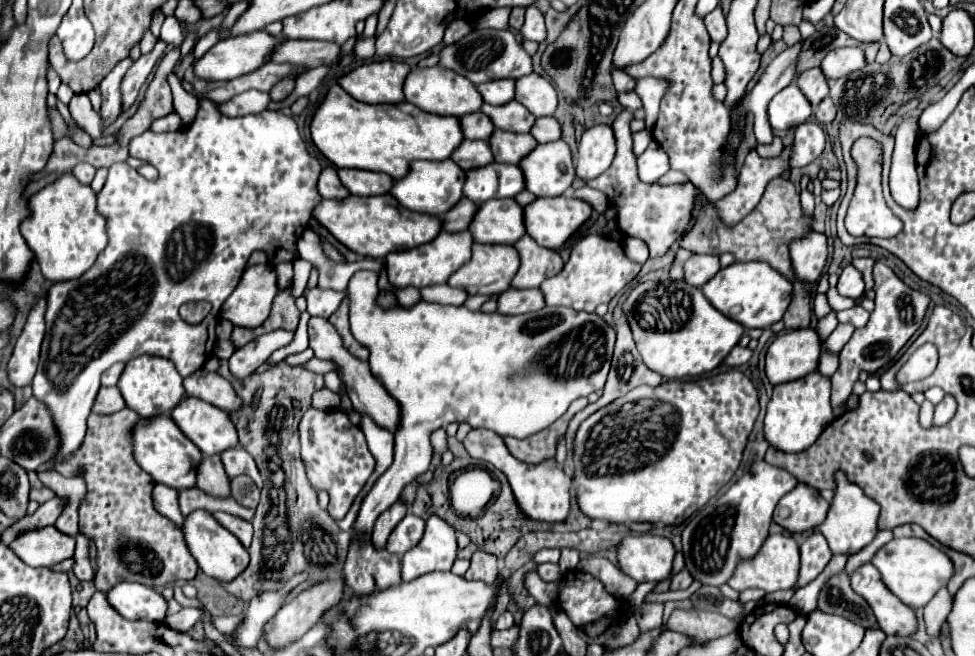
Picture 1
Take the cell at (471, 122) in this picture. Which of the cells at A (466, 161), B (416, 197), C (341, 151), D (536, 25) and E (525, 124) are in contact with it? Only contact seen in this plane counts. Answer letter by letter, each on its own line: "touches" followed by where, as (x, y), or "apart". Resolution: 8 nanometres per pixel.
A: touches (475, 139)
B: apart
C: touches (461, 129)
D: apart
E: touches (488, 118)

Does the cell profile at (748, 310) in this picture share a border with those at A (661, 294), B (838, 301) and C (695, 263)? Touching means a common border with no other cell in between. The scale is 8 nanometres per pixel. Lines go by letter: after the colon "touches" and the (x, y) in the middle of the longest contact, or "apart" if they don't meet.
A: touches (720, 311)
B: apart
C: touches (710, 277)

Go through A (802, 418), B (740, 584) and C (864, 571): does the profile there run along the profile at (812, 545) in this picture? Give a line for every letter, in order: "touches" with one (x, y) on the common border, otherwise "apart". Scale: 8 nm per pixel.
A: apart
B: touches (799, 566)
C: apart

